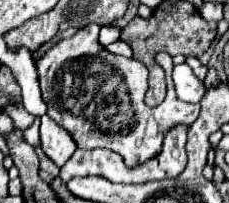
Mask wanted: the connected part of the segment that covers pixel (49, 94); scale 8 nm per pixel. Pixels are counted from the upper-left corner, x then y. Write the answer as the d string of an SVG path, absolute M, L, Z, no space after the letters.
M88 24L88 26L80 28L74 36L56 42L36 62L42 100L48 106L46 114L56 124L66 128L76 144L100 144L100 148L108 148L108 150L120 154L124 158L126 168L134 168L134 166L144 164L160 154L158 150L162 150L162 140L172 126L176 126L176 124L190 126L198 118L200 104L188 104L188 102L178 100L178 96L174 92L174 84L172 84L172 56L162 52L156 56L156 64L162 66L166 72L168 94L160 106L148 108L144 104L144 94L148 88L148 68L142 62L134 62L134 58L124 58L124 56L116 56L116 54L106 52L104 46L98 44L98 32L100 32L98 24Z

